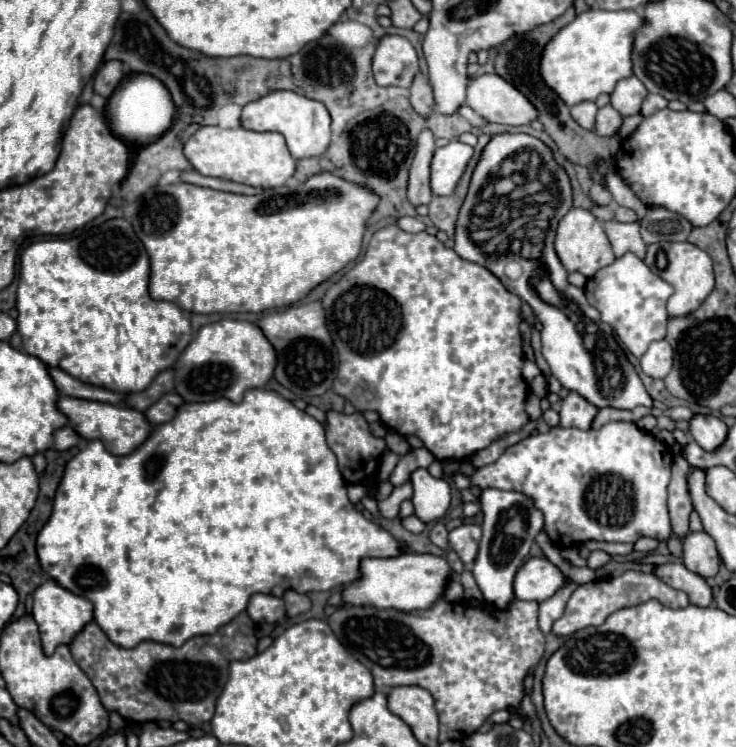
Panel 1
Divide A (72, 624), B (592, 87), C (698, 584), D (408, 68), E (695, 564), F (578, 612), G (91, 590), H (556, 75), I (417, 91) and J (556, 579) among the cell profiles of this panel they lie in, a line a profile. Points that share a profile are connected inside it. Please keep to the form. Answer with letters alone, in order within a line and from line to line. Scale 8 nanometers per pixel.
A
B H
C
D
E
F
G
I
J

